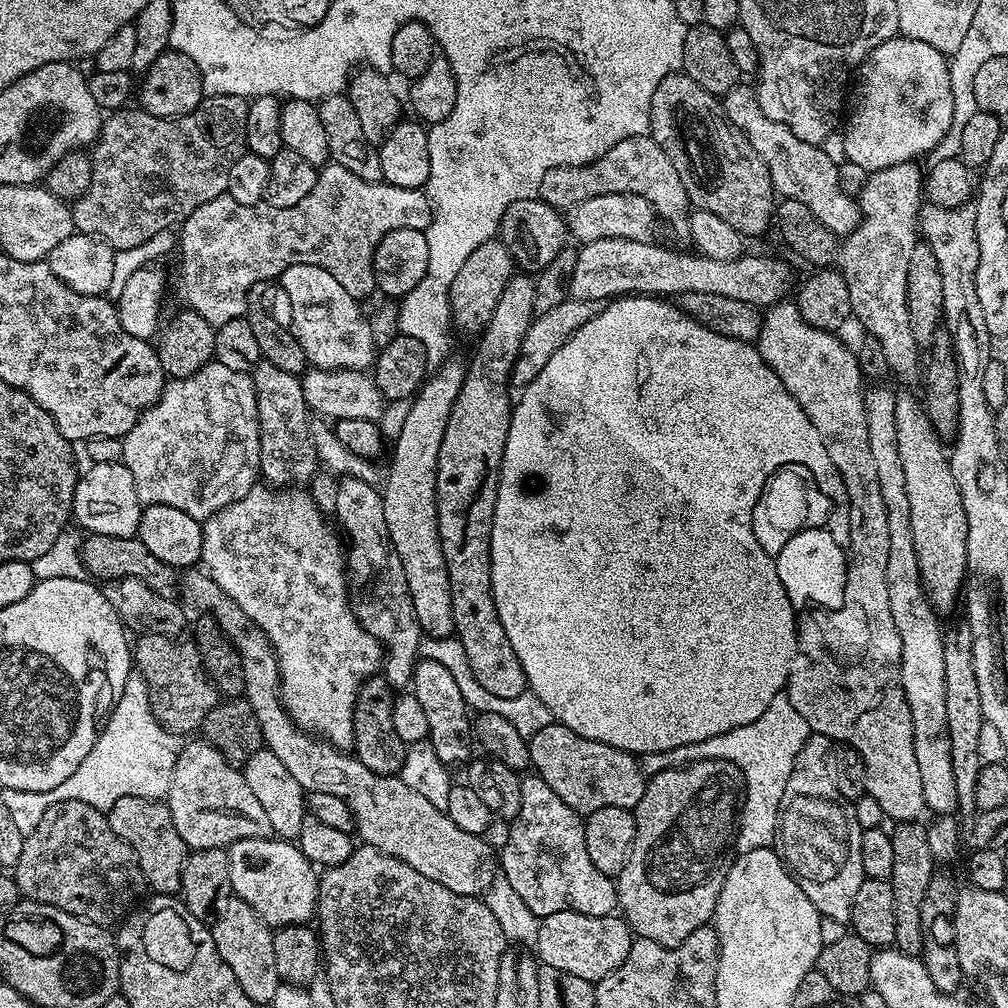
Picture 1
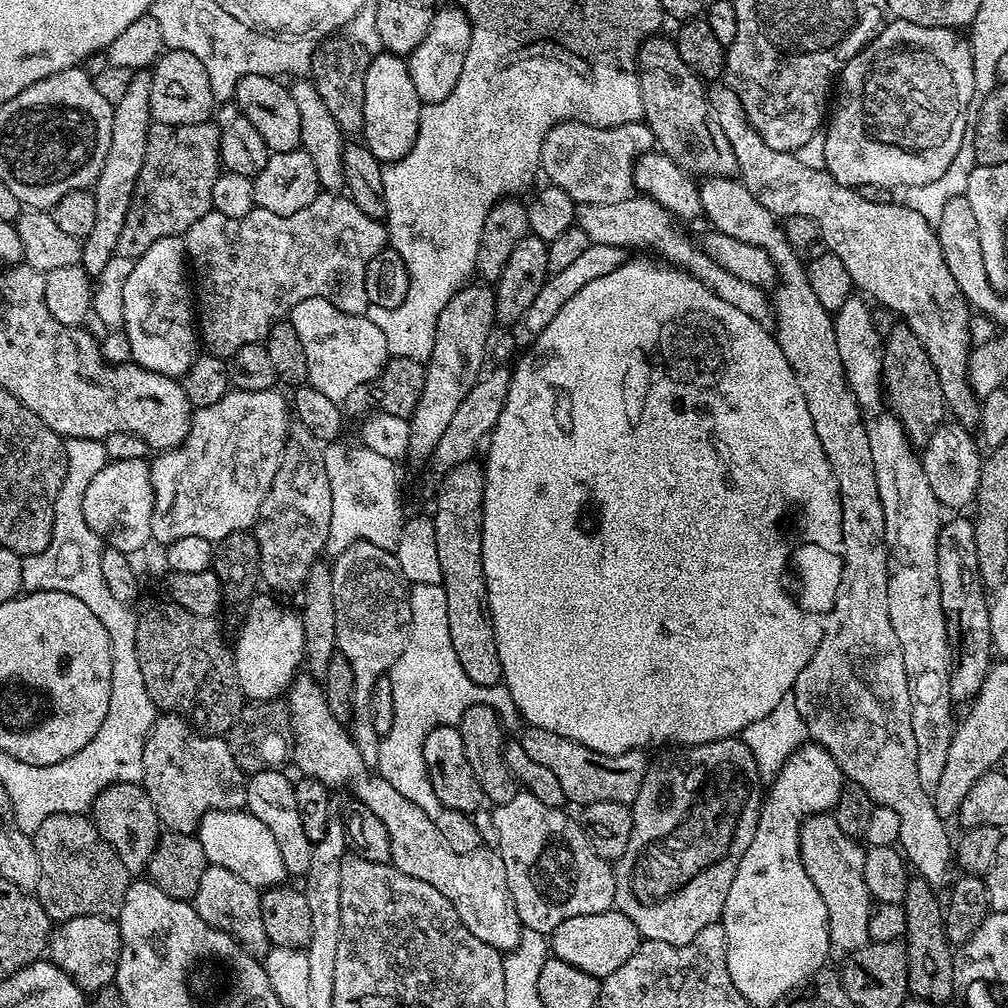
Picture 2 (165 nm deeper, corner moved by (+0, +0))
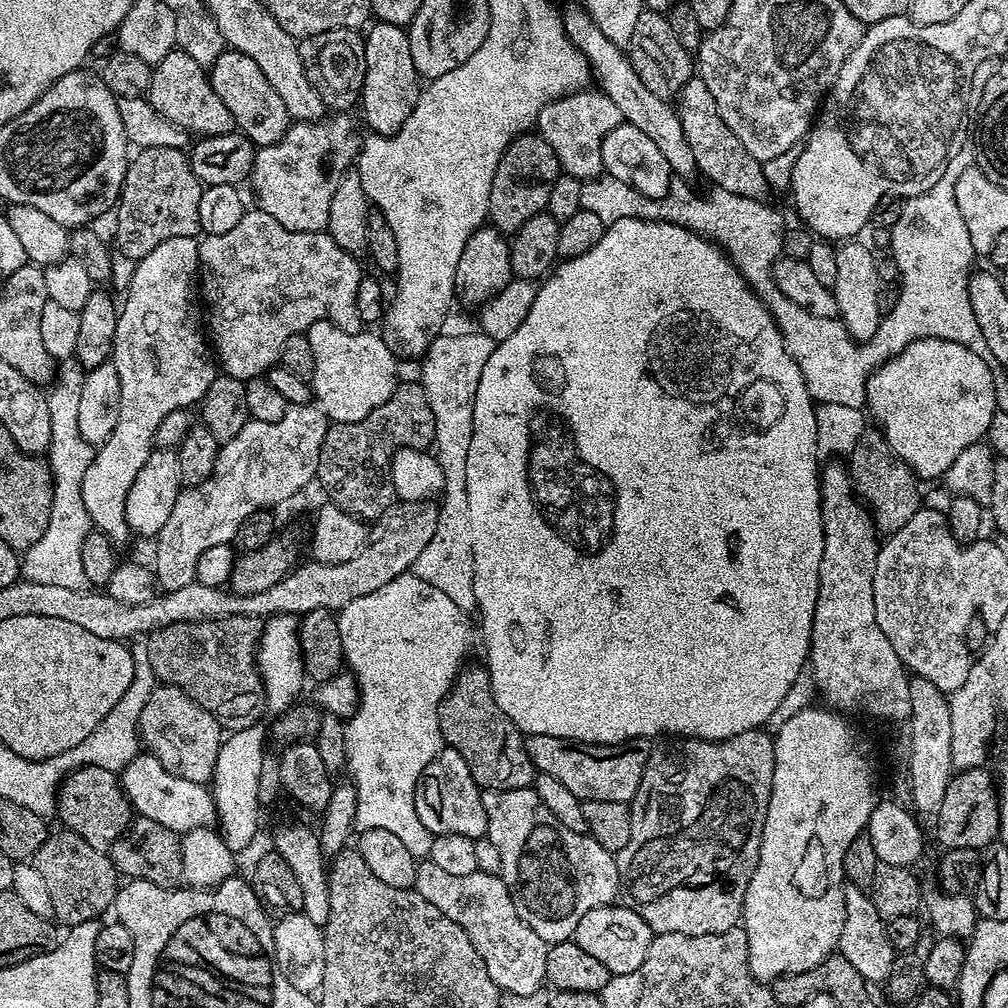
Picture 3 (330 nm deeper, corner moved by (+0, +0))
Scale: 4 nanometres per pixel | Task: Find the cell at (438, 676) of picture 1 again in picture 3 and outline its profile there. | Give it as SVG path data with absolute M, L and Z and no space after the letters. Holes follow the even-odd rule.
M445 746L434 762L426 766L416 798L416 813L422 826L433 836L462 834L462 838L474 841L487 837L488 819L482 806L482 789L474 782L470 766L466 766L458 750Z

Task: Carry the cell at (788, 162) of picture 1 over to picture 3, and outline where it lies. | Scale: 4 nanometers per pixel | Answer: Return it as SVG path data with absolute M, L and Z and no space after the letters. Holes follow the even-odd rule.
M693 78L678 93L678 111L682 130L686 130L686 142L690 142L690 150L694 150L697 171L709 180L709 185L721 188L723 192L738 194L742 198L764 200L768 192L768 180L764 177L765 165L738 142L738 134L722 122L718 114L718 106L714 102L714 94L706 90L706 82Z

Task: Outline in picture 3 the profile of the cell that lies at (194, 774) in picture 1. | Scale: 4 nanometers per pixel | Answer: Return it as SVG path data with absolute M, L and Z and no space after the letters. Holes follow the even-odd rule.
M173 684L157 686L150 694L150 702L142 706L140 738L143 747L178 778L207 785L215 774L222 741L220 724L206 709L198 706Z

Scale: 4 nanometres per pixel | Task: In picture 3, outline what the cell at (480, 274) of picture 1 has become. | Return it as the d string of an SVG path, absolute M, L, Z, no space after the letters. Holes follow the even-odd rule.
M525 134L513 138L498 162L498 170L494 170L494 182L490 186L488 220L491 227L511 234L518 231L526 218L534 218L534 214L545 211L550 190L561 174L554 150L550 150L550 146L540 135Z

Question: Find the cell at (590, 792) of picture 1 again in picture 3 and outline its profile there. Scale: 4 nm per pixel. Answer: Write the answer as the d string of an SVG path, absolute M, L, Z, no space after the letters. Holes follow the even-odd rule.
M534 734L525 739L526 754L539 774L550 774L563 782L581 802L601 800L628 804L636 796L653 745L647 739L628 740L625 744L580 744L576 740Z

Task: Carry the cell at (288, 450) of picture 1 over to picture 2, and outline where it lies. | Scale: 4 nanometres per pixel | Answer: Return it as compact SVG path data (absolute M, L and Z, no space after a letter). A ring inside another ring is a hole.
M296 422L288 433L284 460L274 474L274 482L262 498L254 535L260 551L260 580L273 593L292 592L301 587L311 567L321 559L330 532L331 490L321 441Z

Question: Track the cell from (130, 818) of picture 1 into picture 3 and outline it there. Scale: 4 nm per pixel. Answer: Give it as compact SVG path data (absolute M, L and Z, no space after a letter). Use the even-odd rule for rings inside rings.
M84 765L75 768L64 777L56 797L58 820L69 832L77 832L94 850L108 852L118 837L128 831L128 825L134 819L134 809L124 792L121 777L110 770L102 770L102 766Z

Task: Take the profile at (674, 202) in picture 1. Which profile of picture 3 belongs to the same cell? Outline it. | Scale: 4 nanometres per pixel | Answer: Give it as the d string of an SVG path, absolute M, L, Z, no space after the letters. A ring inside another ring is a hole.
M581 90L569 92L561 100L546 105L536 119L535 127L538 135L550 146L550 150L554 150L561 173L583 182L604 172L602 142L606 134L610 134L610 130L623 123L625 119L622 110L618 110L618 106L606 93L599 90Z

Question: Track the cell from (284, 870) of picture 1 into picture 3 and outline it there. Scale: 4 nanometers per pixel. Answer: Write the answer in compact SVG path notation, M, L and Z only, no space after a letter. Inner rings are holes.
M142 752L124 767L122 773L124 792L135 813L145 820L158 822L177 834L185 834L200 827L213 827L217 823L216 806L207 785L178 778L152 753Z

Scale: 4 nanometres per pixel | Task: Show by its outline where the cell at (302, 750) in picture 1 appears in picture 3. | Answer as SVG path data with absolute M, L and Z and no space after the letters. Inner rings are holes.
M424 862L416 869L416 892L426 898L426 902L434 902L446 918L458 922L462 930L474 942L474 950L482 954L482 962L486 962L486 971L490 978L500 987L501 993L509 996L529 996L541 991L546 981L546 954L550 945L518 914L508 887L499 875L476 871L474 874L446 874L439 866Z

